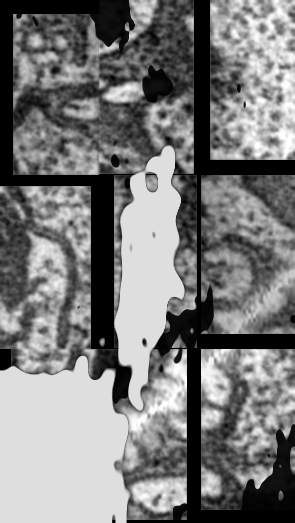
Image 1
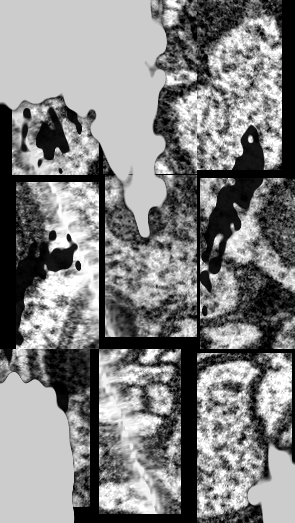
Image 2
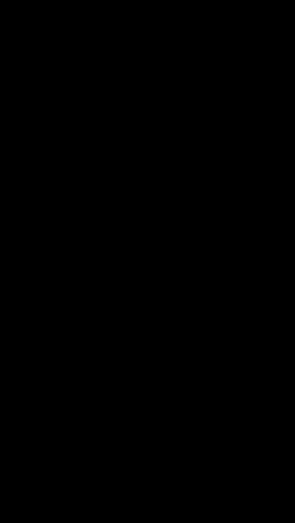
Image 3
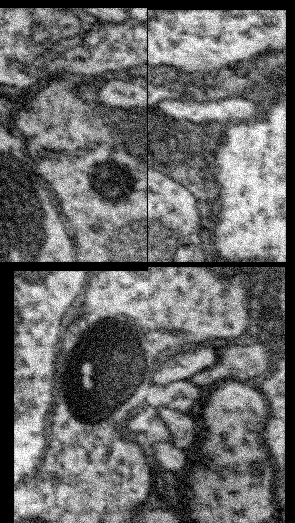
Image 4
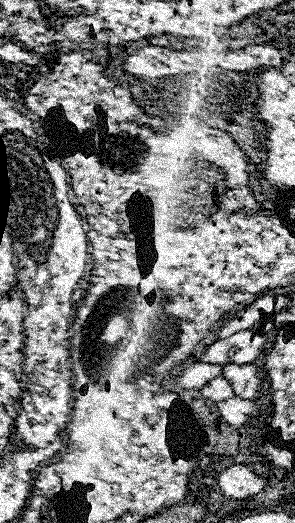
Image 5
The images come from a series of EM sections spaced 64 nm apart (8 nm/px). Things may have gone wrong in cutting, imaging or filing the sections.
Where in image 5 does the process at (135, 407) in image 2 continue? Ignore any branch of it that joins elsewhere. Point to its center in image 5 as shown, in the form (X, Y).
(216, 389)

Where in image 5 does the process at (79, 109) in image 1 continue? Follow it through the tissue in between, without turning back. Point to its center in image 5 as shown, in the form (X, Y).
(151, 62)

